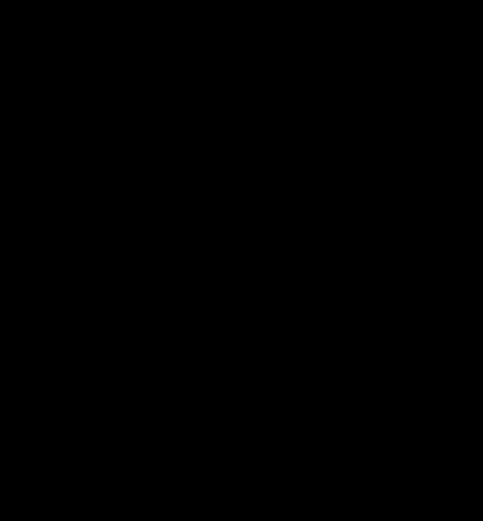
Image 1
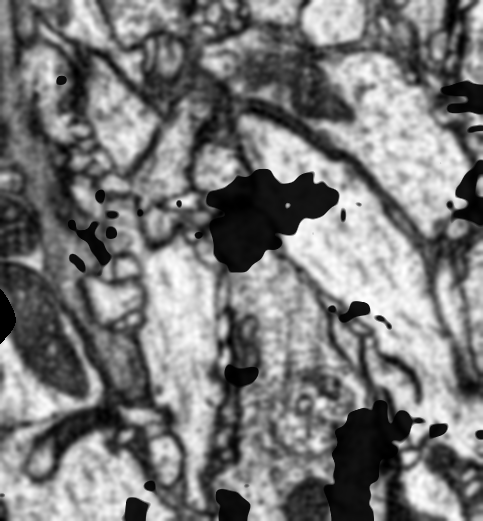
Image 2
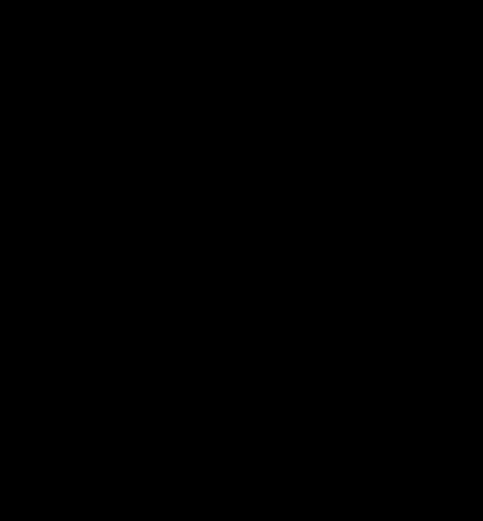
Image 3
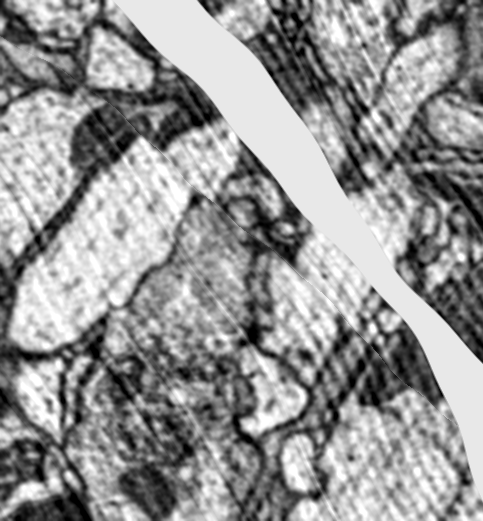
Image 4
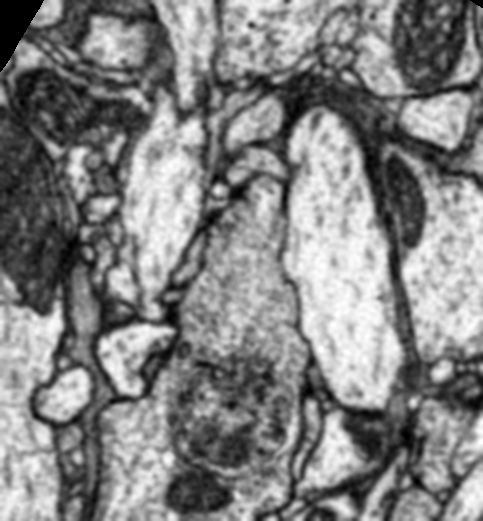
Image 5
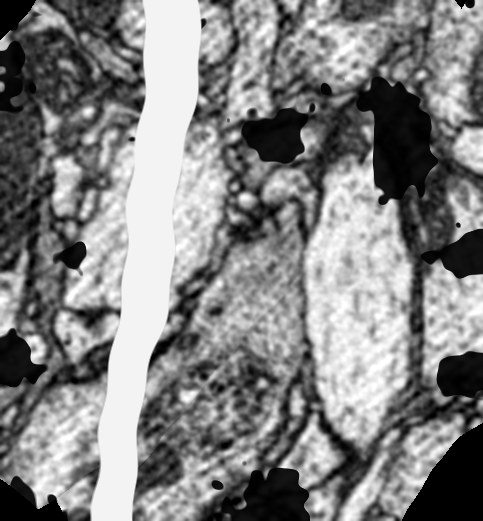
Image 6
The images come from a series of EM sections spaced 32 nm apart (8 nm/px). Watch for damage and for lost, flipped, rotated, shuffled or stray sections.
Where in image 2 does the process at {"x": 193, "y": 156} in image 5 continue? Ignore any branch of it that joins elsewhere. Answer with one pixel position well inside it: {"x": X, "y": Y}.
{"x": 177, "y": 340}

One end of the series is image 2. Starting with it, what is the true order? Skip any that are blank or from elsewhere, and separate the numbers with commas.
2, 6, 4, 5

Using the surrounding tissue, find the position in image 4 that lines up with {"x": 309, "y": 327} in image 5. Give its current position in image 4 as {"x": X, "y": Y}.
{"x": 117, "y": 294}

